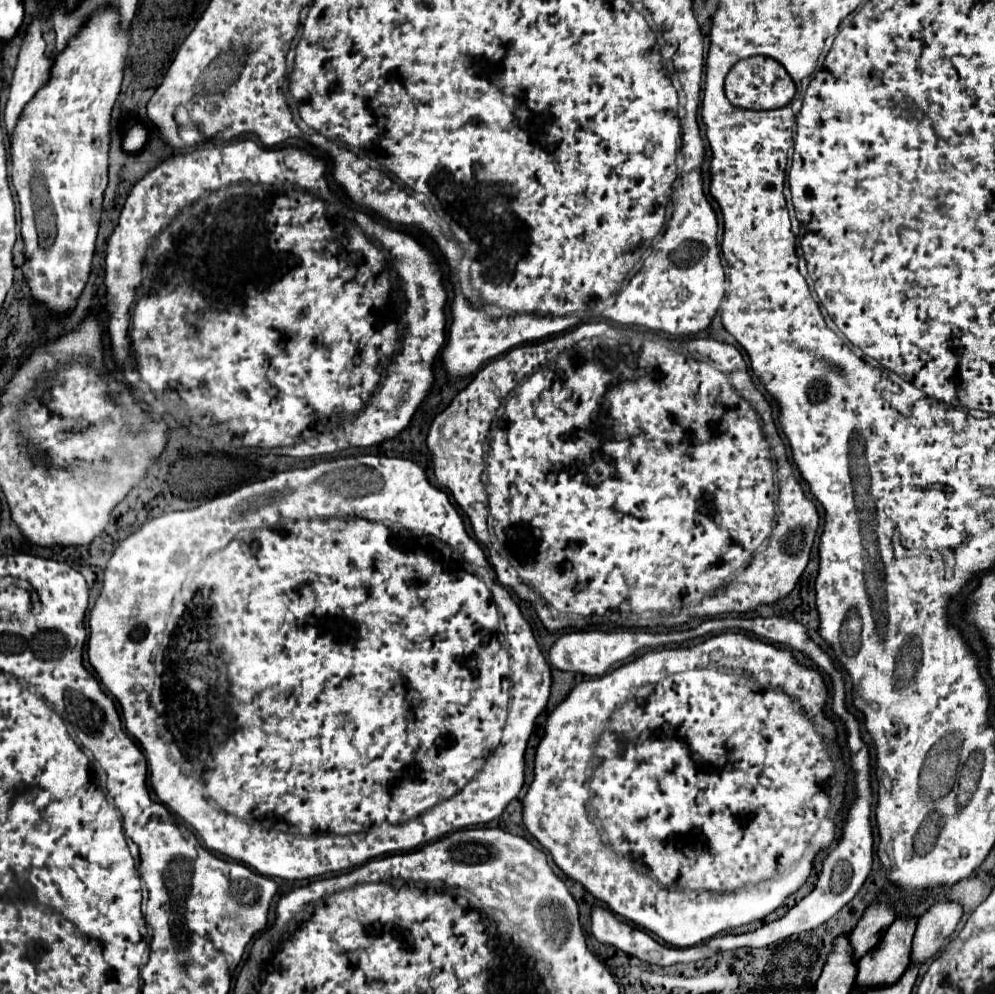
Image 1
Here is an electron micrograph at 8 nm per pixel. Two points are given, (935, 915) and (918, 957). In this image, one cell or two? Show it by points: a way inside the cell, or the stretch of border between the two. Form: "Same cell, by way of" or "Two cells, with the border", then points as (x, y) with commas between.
Same cell, by way of (930, 936)

